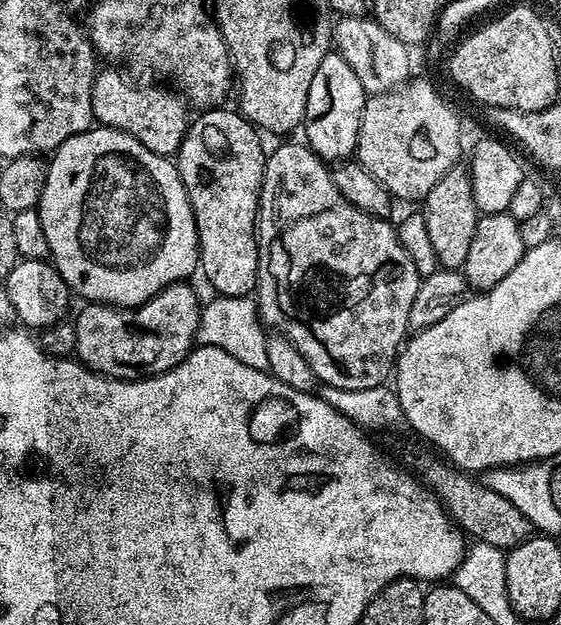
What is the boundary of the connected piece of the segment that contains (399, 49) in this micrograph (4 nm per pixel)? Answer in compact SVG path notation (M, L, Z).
M338 17L331 28L331 42L359 78L366 95L391 92L402 87L410 79L411 60L408 45L399 42L371 18Z

